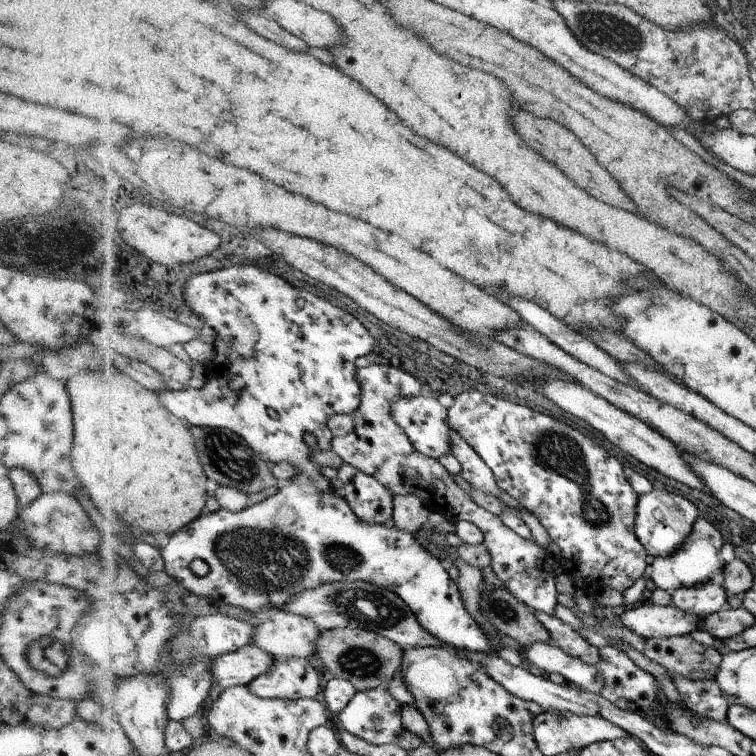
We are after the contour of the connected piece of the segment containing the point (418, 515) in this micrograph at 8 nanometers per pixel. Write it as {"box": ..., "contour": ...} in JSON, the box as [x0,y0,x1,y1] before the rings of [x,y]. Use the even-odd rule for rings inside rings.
{"box":[387,494,429,533],"contour":[[[413,494],[393,495],[393,515],[387,525],[407,533],[416,533],[428,525],[429,510]]]}

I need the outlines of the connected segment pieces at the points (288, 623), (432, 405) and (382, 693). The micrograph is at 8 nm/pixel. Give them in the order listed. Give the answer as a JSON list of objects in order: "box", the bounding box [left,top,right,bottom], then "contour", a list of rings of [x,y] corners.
[{"box":[254,610,324,659],"contour":[[[279,610],[276,616],[267,622],[260,622],[254,634],[254,643],[256,646],[262,646],[270,654],[274,654],[278,659],[282,658],[312,658],[318,654],[318,642],[322,638],[324,630],[310,618]]]},{"box":[393,393,450,459],"contour":[[[424,393],[414,398],[400,398],[393,407],[393,416],[399,426],[407,432],[411,442],[415,444],[415,450],[434,459],[440,456],[450,456],[450,424],[448,424],[448,412],[431,393]]]},{"box":[336,687,404,745],"contour":[[[387,687],[367,689],[358,692],[352,703],[336,718],[354,737],[374,745],[388,745],[397,742],[404,731],[402,724],[403,705],[394,700]]]}]

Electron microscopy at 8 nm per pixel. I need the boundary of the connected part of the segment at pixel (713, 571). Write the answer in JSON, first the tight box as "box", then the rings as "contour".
{"box":[645,517,725,594],"contour":[[[700,517],[684,544],[670,556],[654,557],[652,566],[648,566],[645,579],[650,588],[668,591],[670,594],[685,587],[699,586],[714,579],[719,579],[725,570],[724,560],[720,556],[722,550],[722,534],[704,518]]]}

